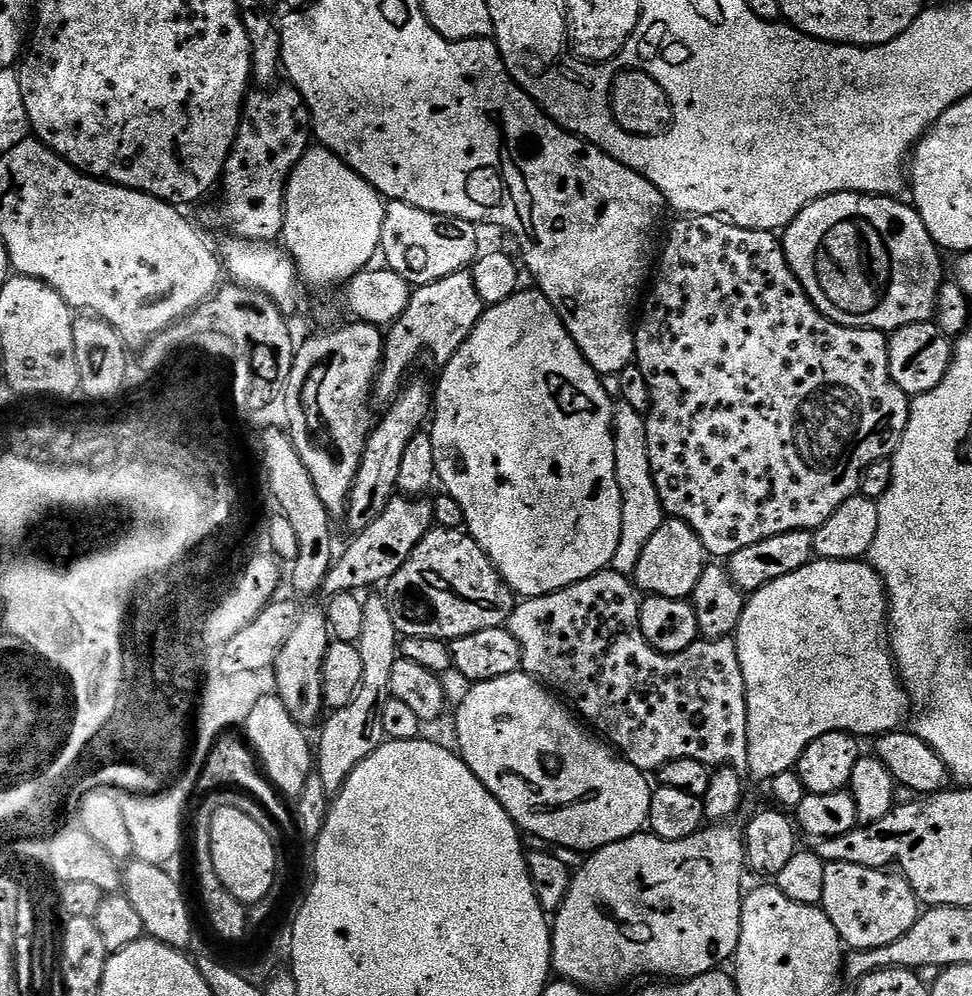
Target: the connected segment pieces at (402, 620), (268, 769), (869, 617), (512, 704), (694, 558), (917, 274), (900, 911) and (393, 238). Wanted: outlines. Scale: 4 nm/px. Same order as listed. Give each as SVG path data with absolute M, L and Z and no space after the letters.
M439 526L433 527L432 531L424 536L402 566L402 570L398 570L398 574L394 574L392 579L387 581L386 588L392 606L394 626L401 637L421 636L451 642L463 636L478 634L482 630L502 628L507 625L518 603L516 593L500 577L500 571L484 553L482 546L478 546L474 537L464 530Z
M279 695L263 696L250 710L249 717L242 725L242 732L252 751L256 753L265 777L273 785L280 784L286 795L293 798L303 796L308 779L314 774L314 744L313 741L312 744L308 741L308 736L304 733L307 731L292 717L290 710L286 710Z
M813 559L811 564L802 566L802 570L794 570L794 574L786 574L786 578L778 578L766 587L758 589L747 597L744 613L740 625L734 633L738 662L742 666L742 674L746 682L746 706L748 707L748 721L746 734L748 735L748 767L756 780L771 782L775 776L795 769L796 763L802 754L822 734L827 732L850 732L857 738L872 736L879 738L887 732L895 732L901 727L904 715L910 709L908 692L896 670L896 662L892 655L890 643L890 609L888 607L888 594L884 580L871 563L864 560L822 560Z
M523 670L514 674L506 674L506 678L494 678L493 680L481 680L473 683L472 689L466 695L465 700L460 702L455 709L457 710L456 740L460 743L458 752L470 766L472 773L484 783L486 790L490 794L494 794L494 798L498 798L498 802L506 810L506 814L510 814L510 818L516 823L516 827L520 829L521 833L528 835L529 832L530 835L537 836L538 839L545 840L548 844L557 844L560 848L568 848L569 853L591 854L598 848L605 848L614 842L622 842L626 838L637 835L647 825L654 788L653 785L648 785L649 777L645 773L641 772L639 768L635 768L629 760L625 760L619 752L609 747L603 739L593 735L567 707L564 709L559 702L561 703L545 685Z
M668 518L662 526L658 526L654 538L646 542L646 550L642 550L642 558L638 558L638 566L632 571L631 579L641 593L687 600L698 586L698 578L702 578L709 560L704 543L695 530L686 522Z
M858 192L830 194L826 198L818 198L810 206L806 206L802 210L802 214L798 214L798 218L794 218L794 222L783 229L782 243L786 254L786 262L790 266L790 270L794 270L798 282L804 287L806 294L814 302L814 306L826 318L830 318L847 328L877 328L879 332L891 334L897 332L902 326L927 324L935 317L936 299L940 293L940 288L946 283L944 264L940 261L942 252L932 241L932 235L926 230L926 222L922 222L919 212L911 203L905 202L903 204L902 201L903 199L900 198L874 196Z
M854 862L825 863L824 869L826 874L822 877L822 902L819 907L823 908L830 922L834 922L834 930L838 930L840 939L849 949L865 952L890 946L898 942L898 938L906 935L922 915L920 900L903 875L891 876L893 874L891 871L870 866L854 866Z
M393 200L384 209L384 225L380 239L382 260L384 256L383 263L402 278L406 278L408 284L413 286L433 284L450 274L465 271L475 261L481 251L480 240L476 237L476 232L478 232L477 225L470 223L469 220L442 214L430 214L426 210L418 210L414 206L410 206L406 202Z

